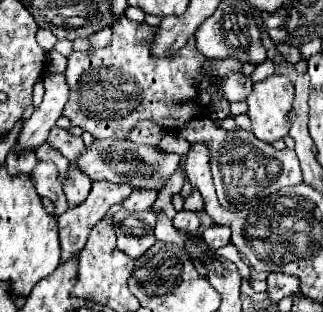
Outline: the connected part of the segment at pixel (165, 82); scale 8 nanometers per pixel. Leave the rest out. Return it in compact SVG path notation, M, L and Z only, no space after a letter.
M122 16L116 24L112 24L112 30L114 30L112 42L106 48L102 50L92 48L88 52L72 52L68 56L66 82L70 88L70 96L64 108L64 116L70 118L72 126L80 126L82 130L90 132L94 138L126 138L138 120L154 120L156 124L164 128L178 130L184 122L204 114L216 94L224 94L228 102L238 102L238 100L246 100L248 92L252 90L250 78L240 72L230 72L222 76L220 82L204 76L202 64L206 58L198 52L198 48L194 46L194 40L188 40L188 44L180 52L176 52L176 56L172 58L154 58L150 54L150 44L156 36L156 28L148 24L130 22L126 16Z

